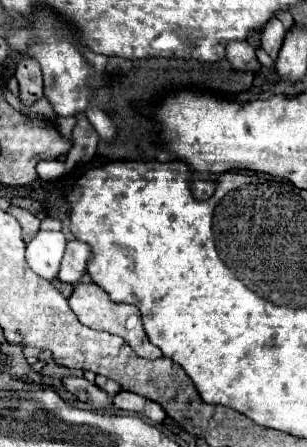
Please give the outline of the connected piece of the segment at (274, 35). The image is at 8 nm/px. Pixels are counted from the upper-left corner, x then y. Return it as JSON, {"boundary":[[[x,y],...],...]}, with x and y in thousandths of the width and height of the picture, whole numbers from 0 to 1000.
{"boundary":[[[876,45],[876,54],[863,54],[863,63],[850,67],[850,107],[889,130],[902,134],[902,121],[922,103],[922,89],[935,81],[928,58],[909,45]]]}

